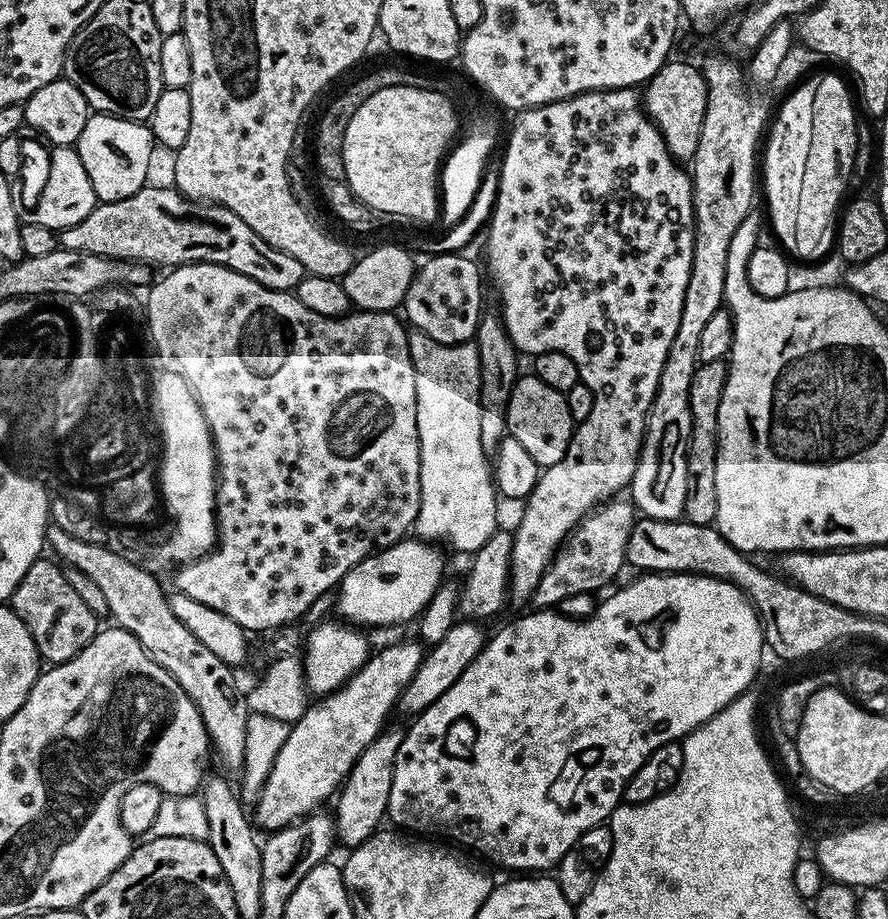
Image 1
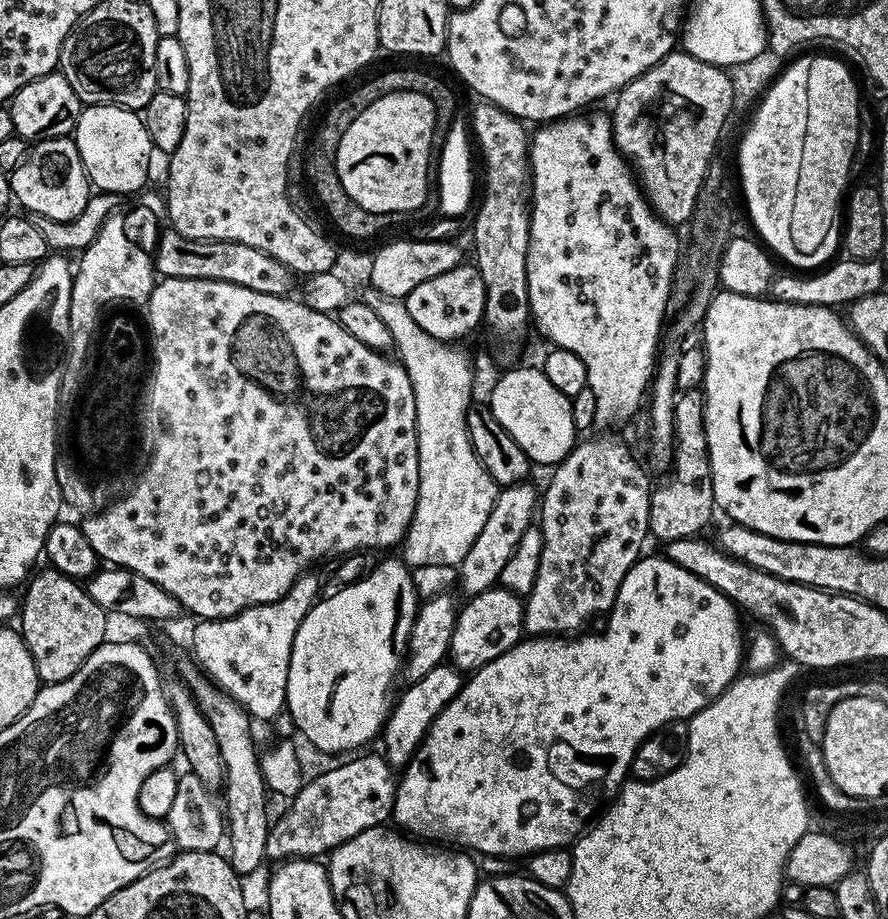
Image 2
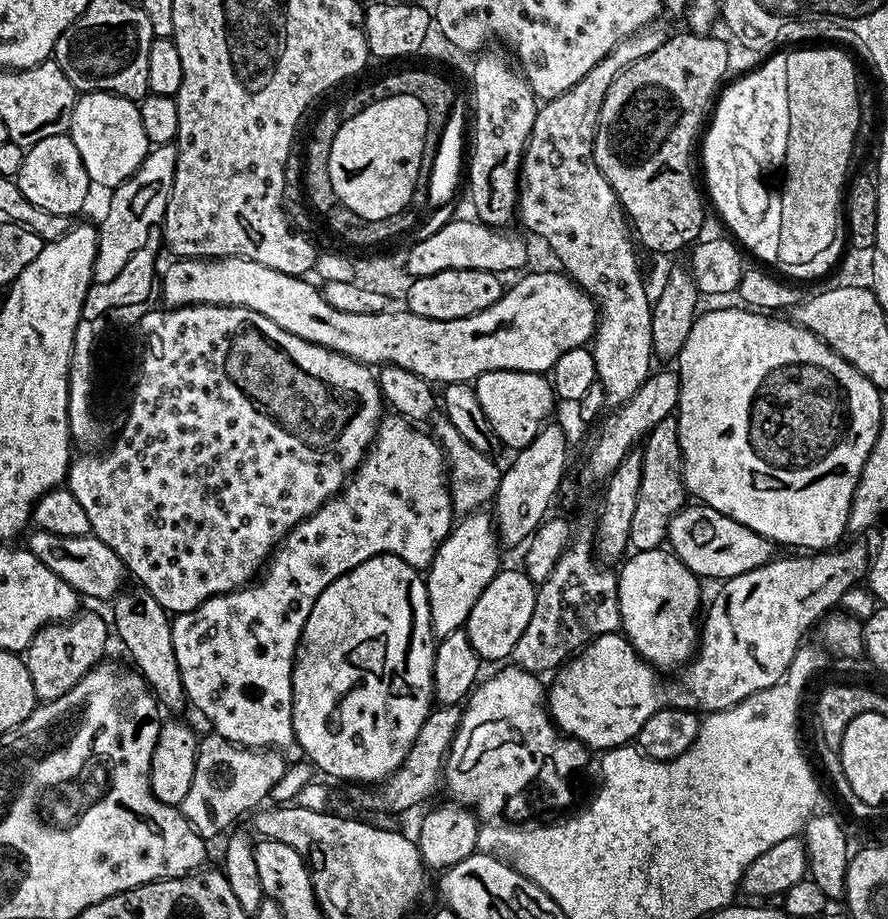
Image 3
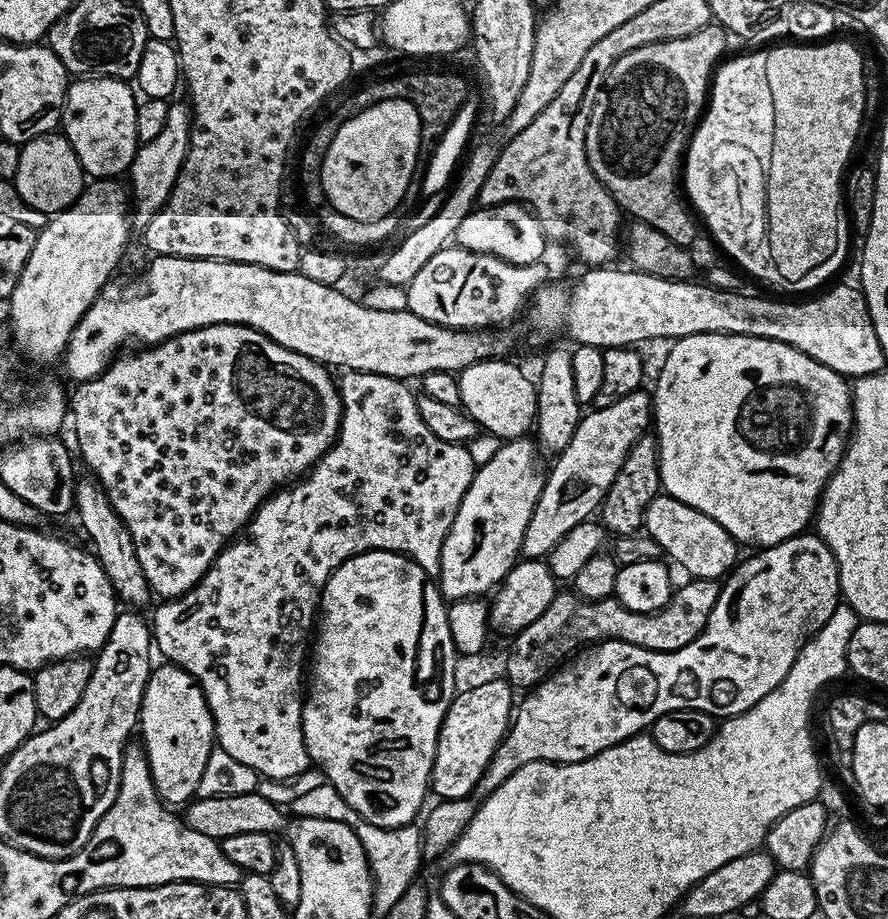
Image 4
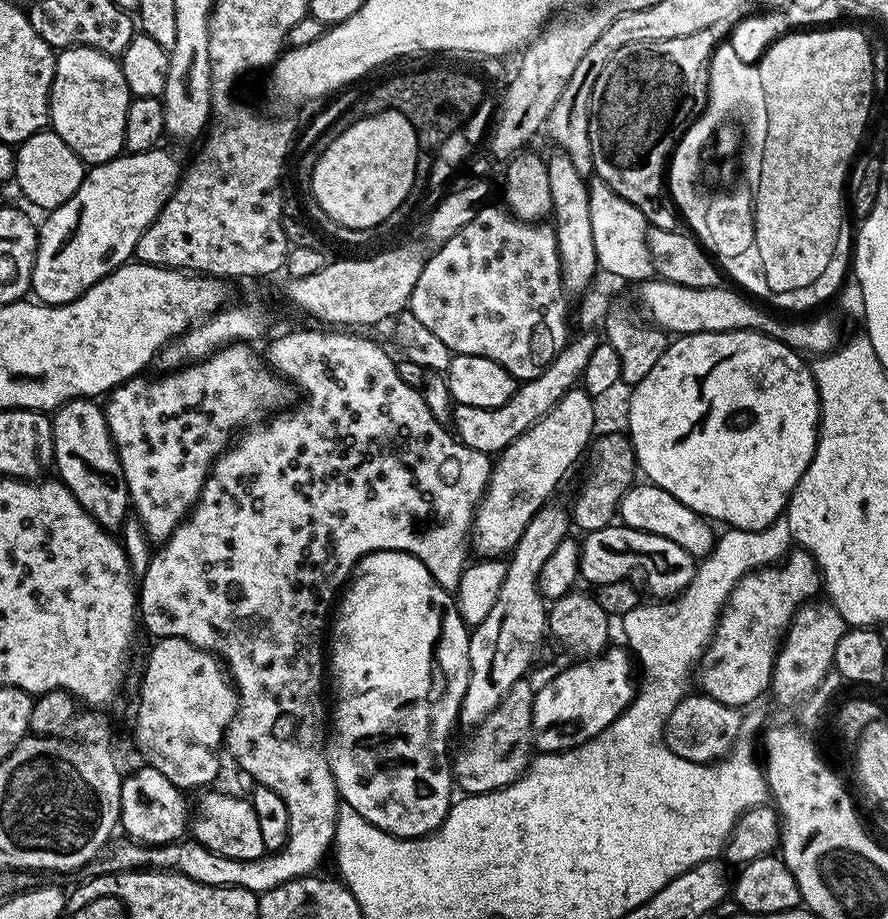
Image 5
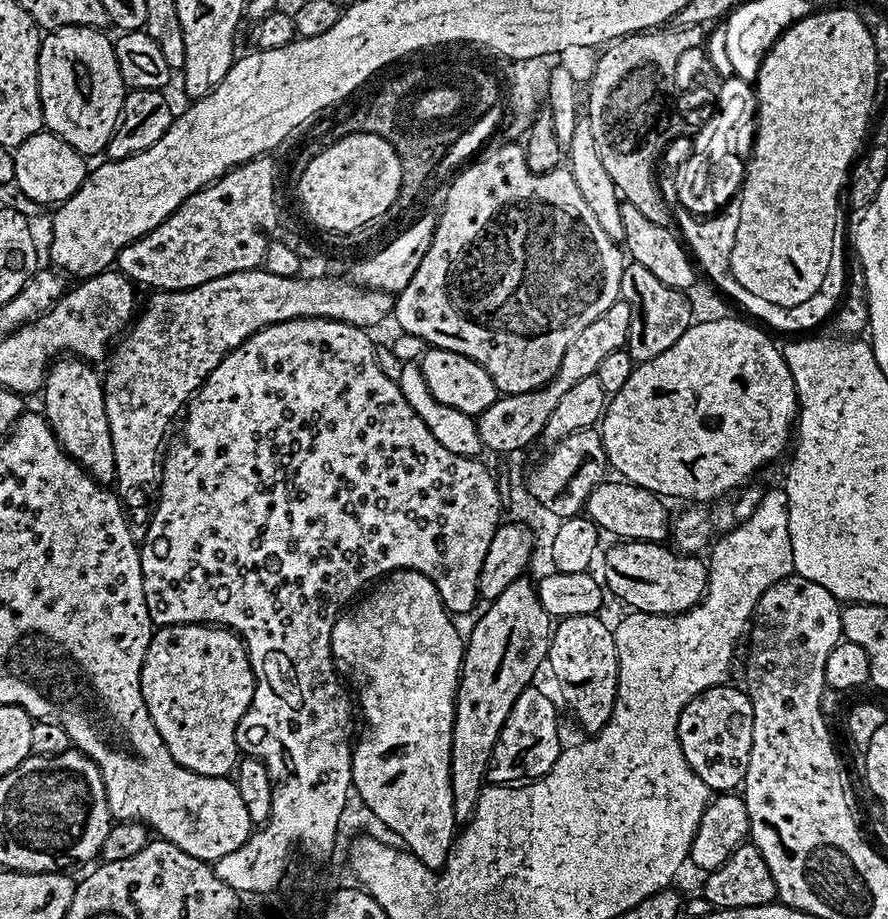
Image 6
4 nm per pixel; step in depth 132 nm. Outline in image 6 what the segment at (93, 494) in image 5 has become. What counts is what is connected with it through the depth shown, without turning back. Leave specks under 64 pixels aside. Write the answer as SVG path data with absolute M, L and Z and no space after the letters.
M60 358L44 377L42 415L52 427L60 449L80 465L97 484L108 486L116 479L114 442L110 442L110 422L106 422L106 402L101 373L79 358Z

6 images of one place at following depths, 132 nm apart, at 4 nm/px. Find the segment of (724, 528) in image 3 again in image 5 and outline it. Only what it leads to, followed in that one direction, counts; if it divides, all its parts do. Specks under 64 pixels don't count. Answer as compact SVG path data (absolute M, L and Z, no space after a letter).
M647 482L633 483L627 494L620 499L618 520L626 528L658 534L662 538L670 538L670 542L678 542L678 546L682 546L682 550L686 550L691 556L697 558L707 556L718 537L716 532L712 533L713 525L705 517L690 510L690 506L678 502L678 498L674 498L674 494L662 490L656 484Z

